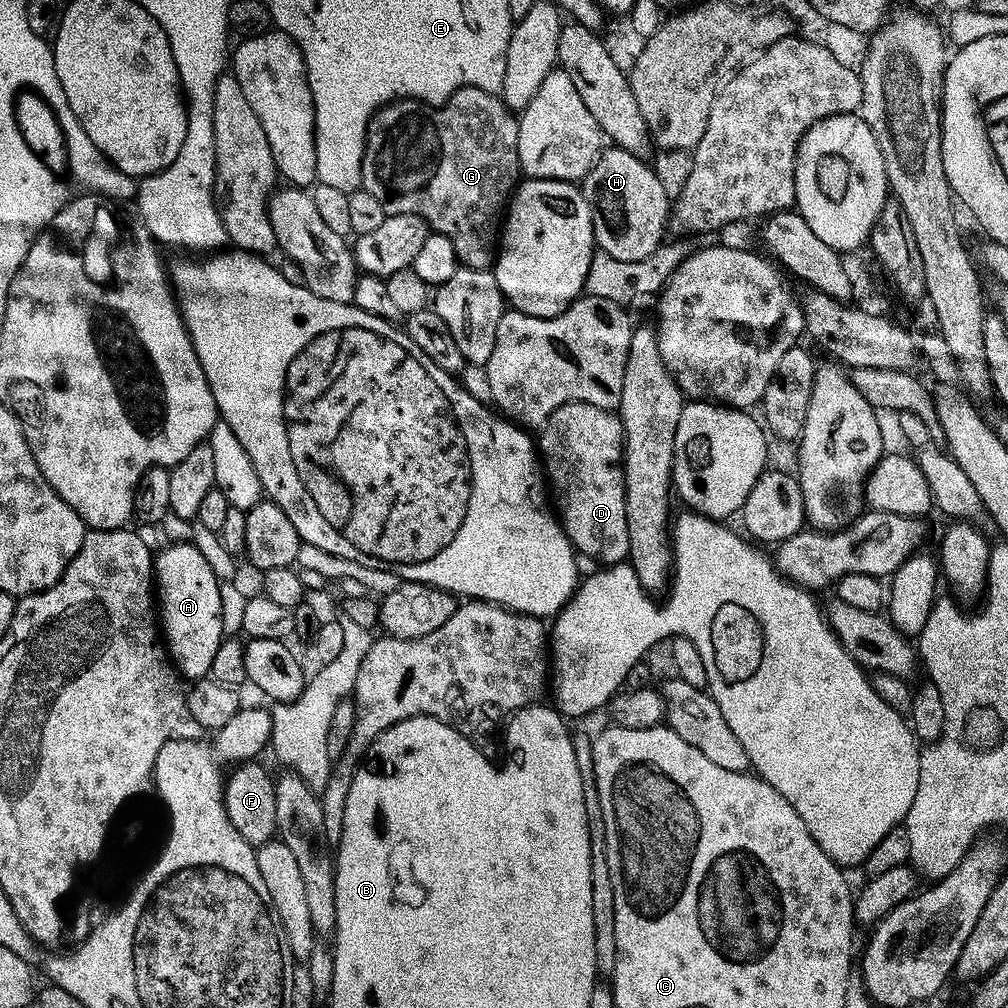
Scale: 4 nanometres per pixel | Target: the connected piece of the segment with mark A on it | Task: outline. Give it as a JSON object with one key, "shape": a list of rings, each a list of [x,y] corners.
{"shape":[[[172,544],[155,553],[154,592],[158,597],[158,624],[168,658],[185,681],[203,680],[211,673],[214,654],[218,654],[218,646],[226,639],[220,585],[211,562],[192,544]]]}

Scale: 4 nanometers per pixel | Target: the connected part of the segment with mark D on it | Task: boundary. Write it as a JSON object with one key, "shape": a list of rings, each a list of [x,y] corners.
{"shape":[[[563,404],[558,410],[550,414],[548,421],[539,429],[538,435],[538,456],[542,461],[542,472],[552,483],[551,495],[554,497],[554,508],[558,513],[558,519],[564,525],[564,533],[571,540],[573,549],[581,557],[589,556],[592,560],[601,560],[601,565],[618,564],[628,560],[628,526],[626,524],[626,498],[624,497],[624,427],[620,421],[619,415],[615,411],[605,410],[589,404]]]}

